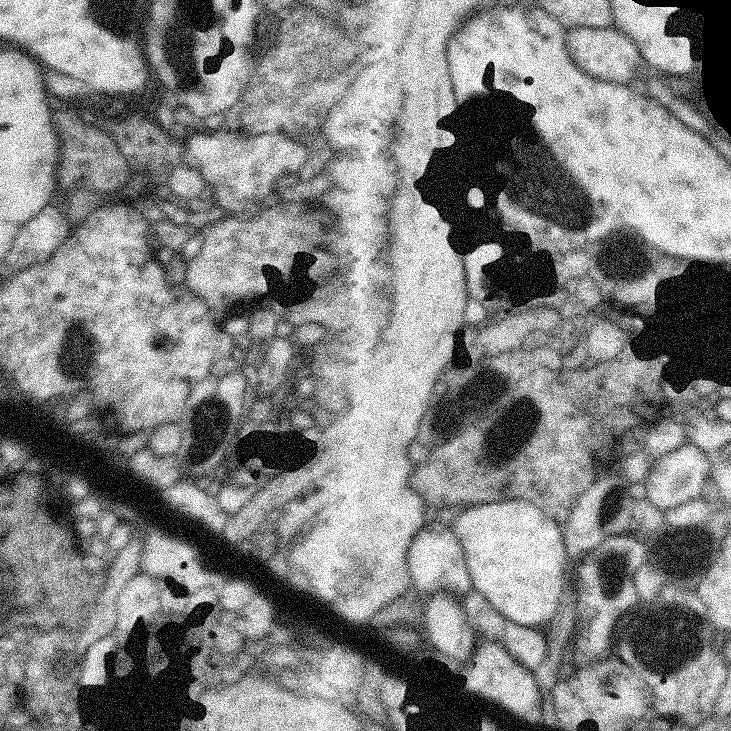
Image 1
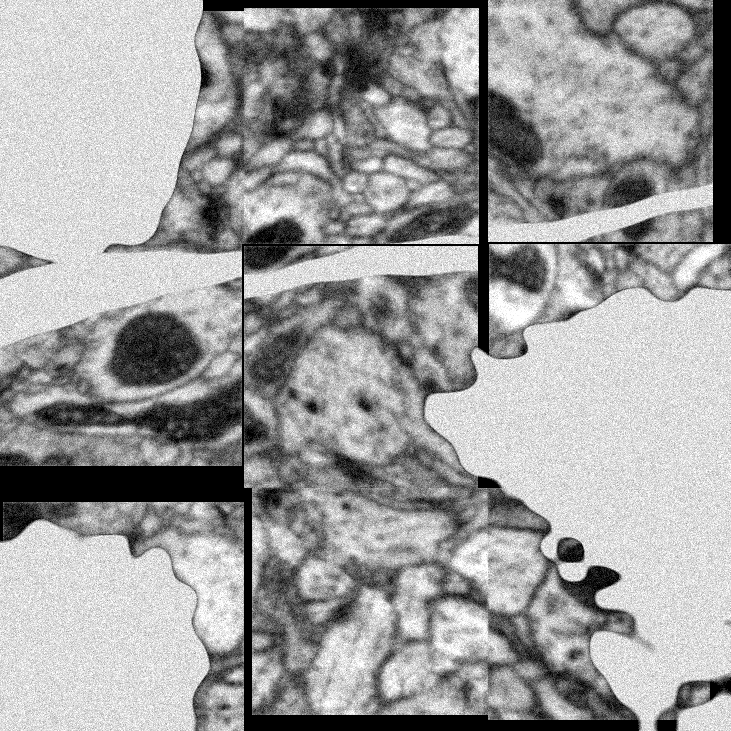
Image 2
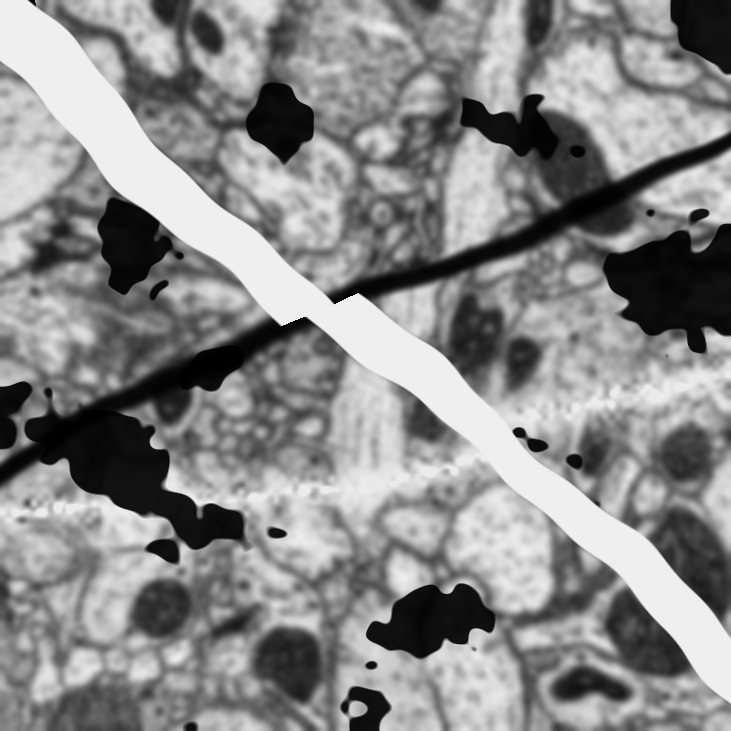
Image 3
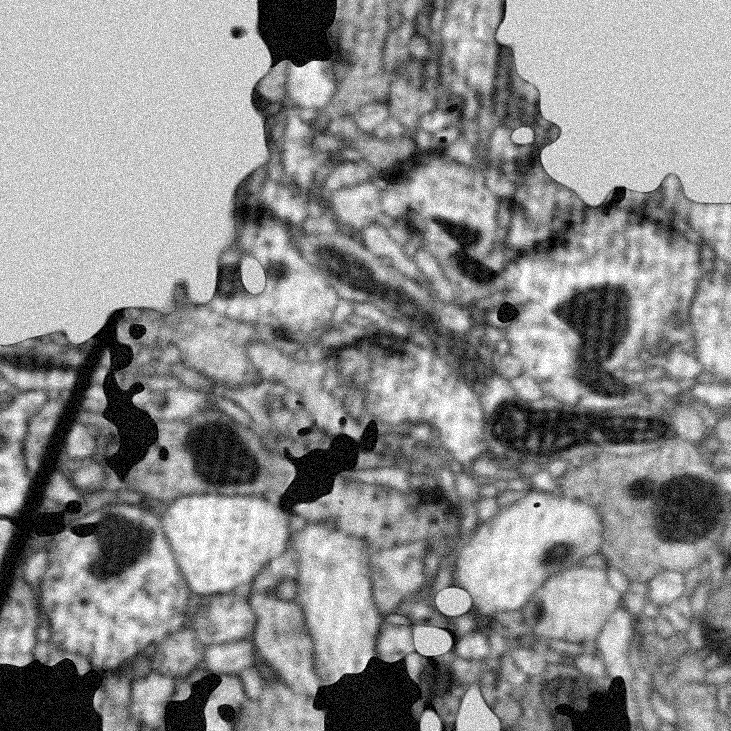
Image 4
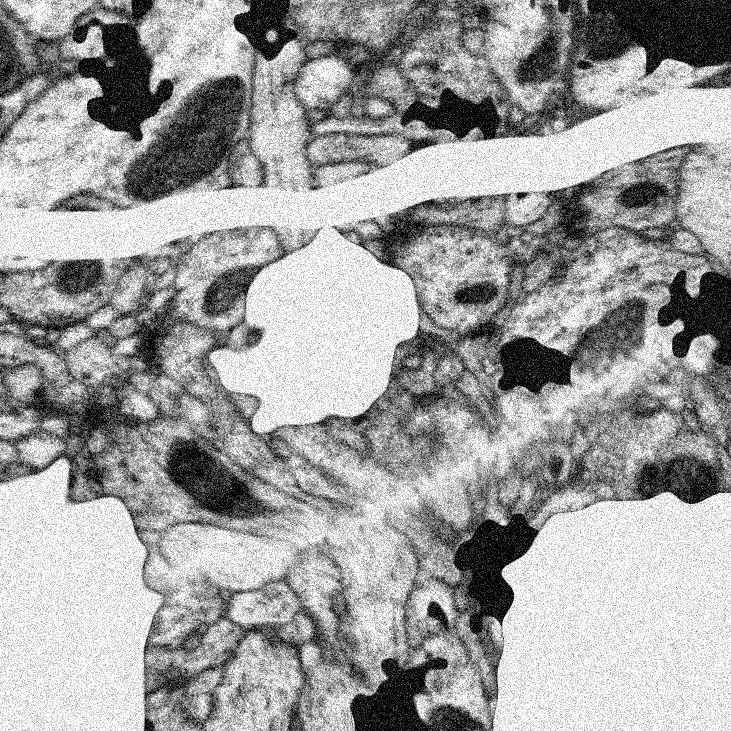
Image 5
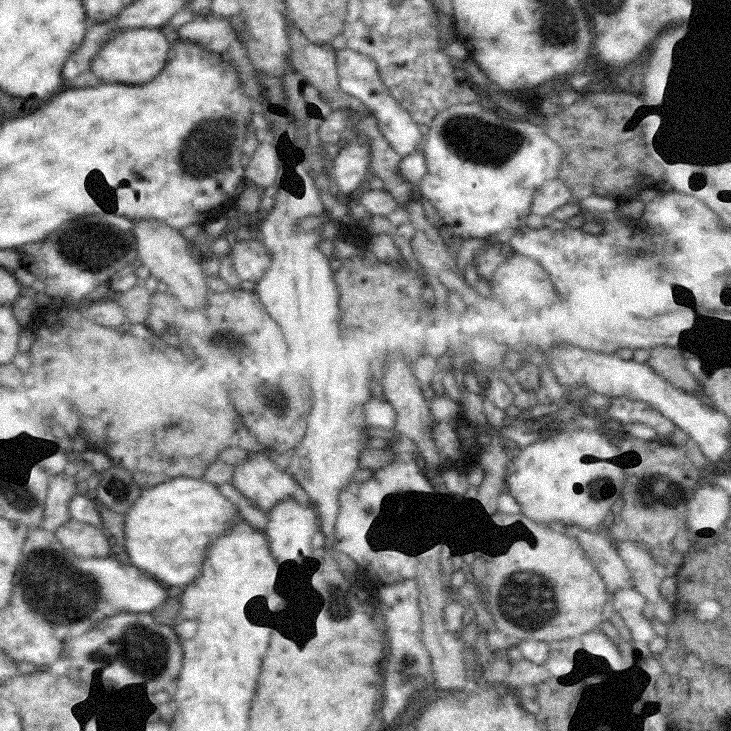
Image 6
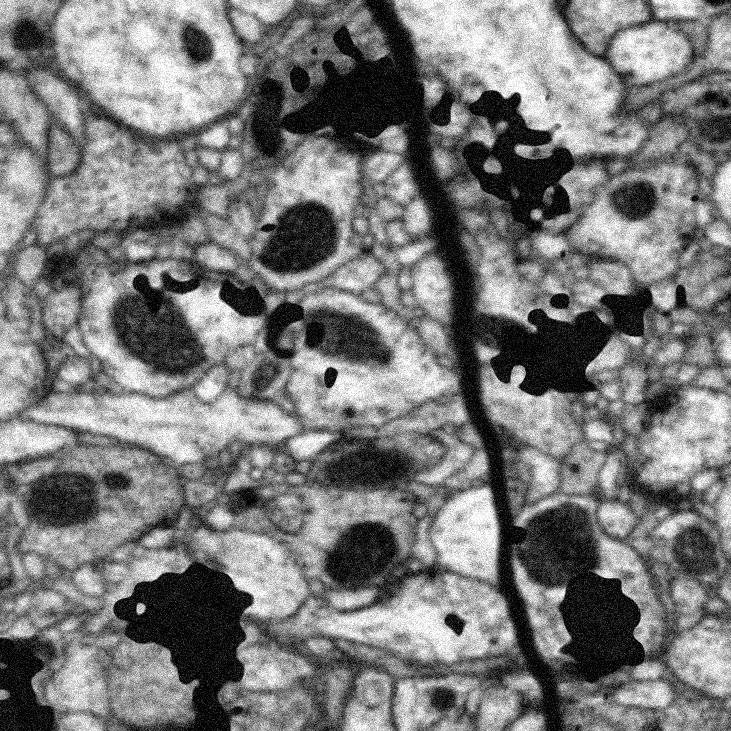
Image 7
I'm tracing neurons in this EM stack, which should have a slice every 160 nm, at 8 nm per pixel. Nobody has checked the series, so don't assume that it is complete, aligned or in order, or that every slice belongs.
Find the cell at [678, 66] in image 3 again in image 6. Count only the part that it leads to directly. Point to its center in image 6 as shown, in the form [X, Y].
[133, 57]

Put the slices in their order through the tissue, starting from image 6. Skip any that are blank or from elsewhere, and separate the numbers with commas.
6, 3, 1, 5, 4, 2, 7

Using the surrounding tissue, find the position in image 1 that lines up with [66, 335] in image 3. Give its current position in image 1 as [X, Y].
[74, 339]

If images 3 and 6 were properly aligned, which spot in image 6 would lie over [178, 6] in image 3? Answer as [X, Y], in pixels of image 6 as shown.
[584, 12]

